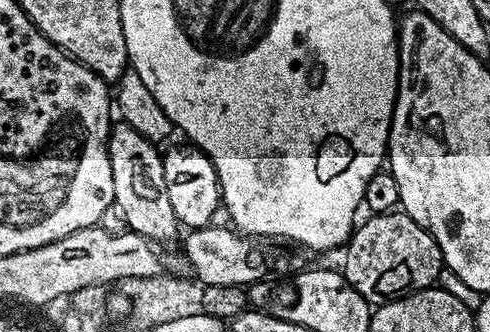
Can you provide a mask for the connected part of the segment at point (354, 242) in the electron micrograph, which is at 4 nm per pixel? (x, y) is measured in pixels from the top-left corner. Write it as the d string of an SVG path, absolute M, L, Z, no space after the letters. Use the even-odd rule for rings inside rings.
M402 210L380 212L366 217L368 220L358 225L352 231L350 240L345 245L347 253L343 256L341 271L344 278L351 283L353 290L361 294L367 303L372 306L386 304L389 300L400 300L403 296L411 296L415 292L421 292L424 288L432 287L438 281L439 275L445 267L443 255L437 246L437 242L428 234L426 228L422 228L413 218L409 218Z

